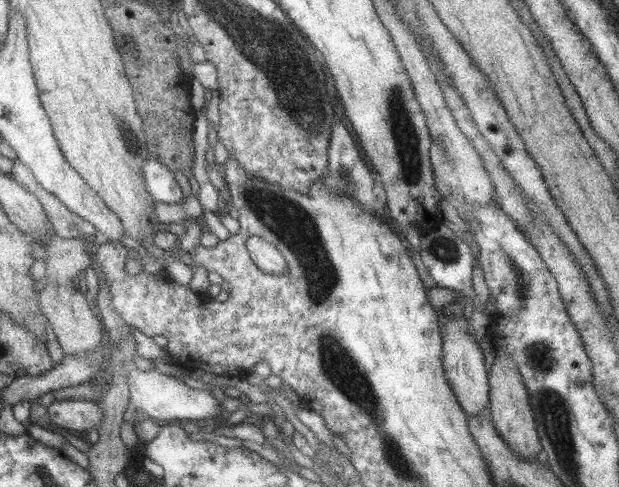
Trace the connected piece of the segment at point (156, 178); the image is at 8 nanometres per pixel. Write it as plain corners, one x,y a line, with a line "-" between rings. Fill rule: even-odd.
152,153
148,155
144,165
143,181
148,187
149,193
157,202
181,203
183,192
181,186
168,167
163,165

